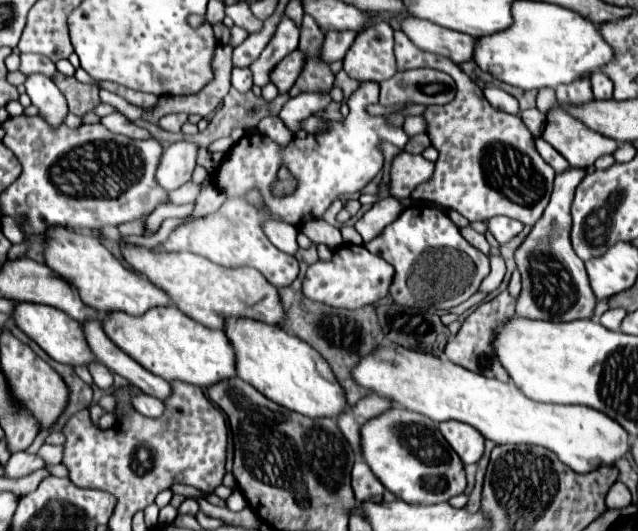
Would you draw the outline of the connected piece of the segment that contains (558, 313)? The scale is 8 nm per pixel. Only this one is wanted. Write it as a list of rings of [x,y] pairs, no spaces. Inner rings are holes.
[[[566,170],[554,180],[554,192],[542,218],[516,250],[516,264],[522,274],[522,292],[518,296],[516,316],[528,320],[570,322],[578,318],[592,318],[596,296],[590,288],[584,262],[574,254],[570,246],[570,204],[574,190],[584,178],[584,170]]]

